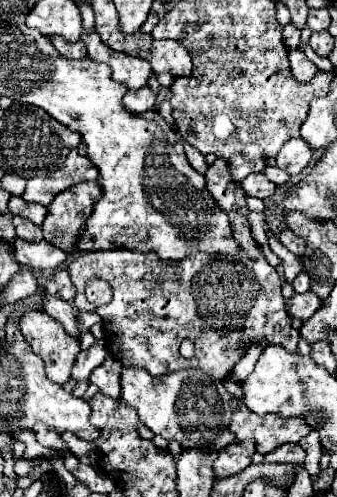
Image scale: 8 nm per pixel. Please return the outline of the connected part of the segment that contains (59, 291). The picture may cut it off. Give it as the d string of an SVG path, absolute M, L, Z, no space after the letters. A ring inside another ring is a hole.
M57 270L53 276L49 276L49 280L45 284L45 292L53 294L61 300L71 302L75 298L75 286L69 278L69 272L67 270Z

